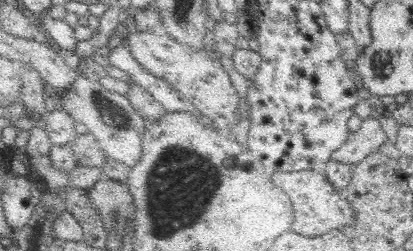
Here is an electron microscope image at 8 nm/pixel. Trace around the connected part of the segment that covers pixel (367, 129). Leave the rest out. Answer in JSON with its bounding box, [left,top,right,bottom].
[332,115,385,164]

